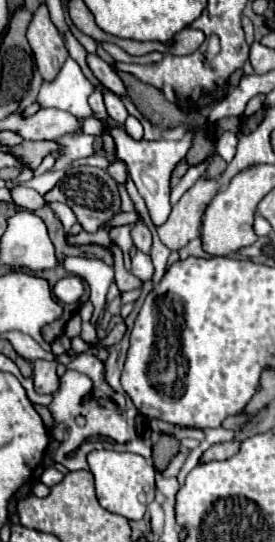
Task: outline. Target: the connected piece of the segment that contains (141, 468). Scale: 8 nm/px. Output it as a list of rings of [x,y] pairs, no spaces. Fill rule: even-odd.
[[[92,451],[88,455],[90,471],[96,479],[96,497],[104,509],[122,515],[126,519],[142,519],[148,504],[155,499],[154,465],[136,453],[118,451]]]

